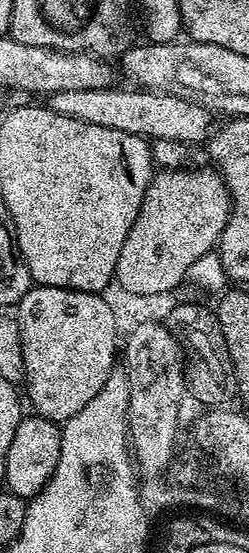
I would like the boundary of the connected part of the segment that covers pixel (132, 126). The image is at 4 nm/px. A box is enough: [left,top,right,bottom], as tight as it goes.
[47,89,212,143]

